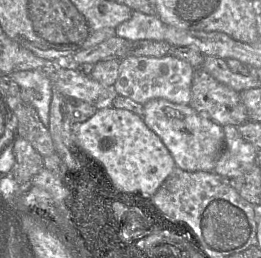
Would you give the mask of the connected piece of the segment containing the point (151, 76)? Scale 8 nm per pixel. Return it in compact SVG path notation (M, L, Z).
M127 55L121 59L119 76L112 86L112 94L129 98L141 105L152 99L189 105L194 71L189 63L171 55L162 58Z

